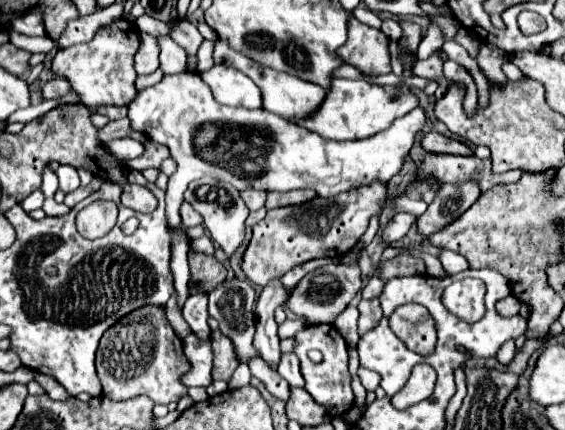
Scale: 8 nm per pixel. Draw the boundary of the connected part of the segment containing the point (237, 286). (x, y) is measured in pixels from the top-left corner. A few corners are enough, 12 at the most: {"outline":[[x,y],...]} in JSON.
{"outline":[[248,279],[210,291],[210,315],[236,347],[240,363],[254,347],[256,291]]}

